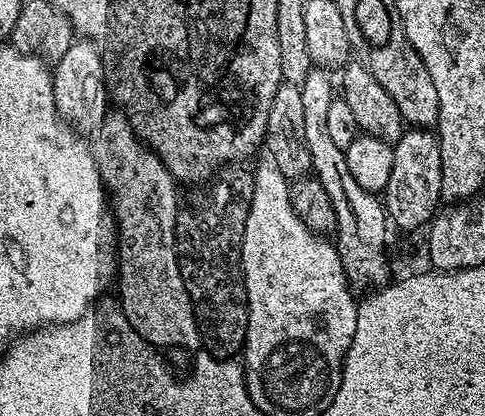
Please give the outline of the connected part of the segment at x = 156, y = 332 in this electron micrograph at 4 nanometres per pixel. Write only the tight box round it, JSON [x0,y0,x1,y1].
[91,110,199,350]

